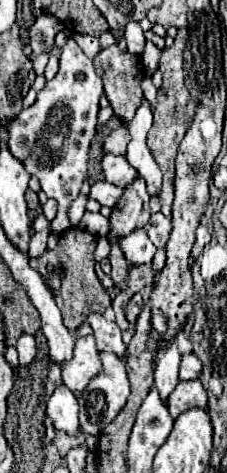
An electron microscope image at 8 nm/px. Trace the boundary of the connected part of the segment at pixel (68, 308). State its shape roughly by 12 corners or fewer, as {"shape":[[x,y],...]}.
{"shape":[[82,228],[60,234],[58,246],[30,266],[50,280],[72,332],[90,312],[112,302],[94,272],[96,236]]}

